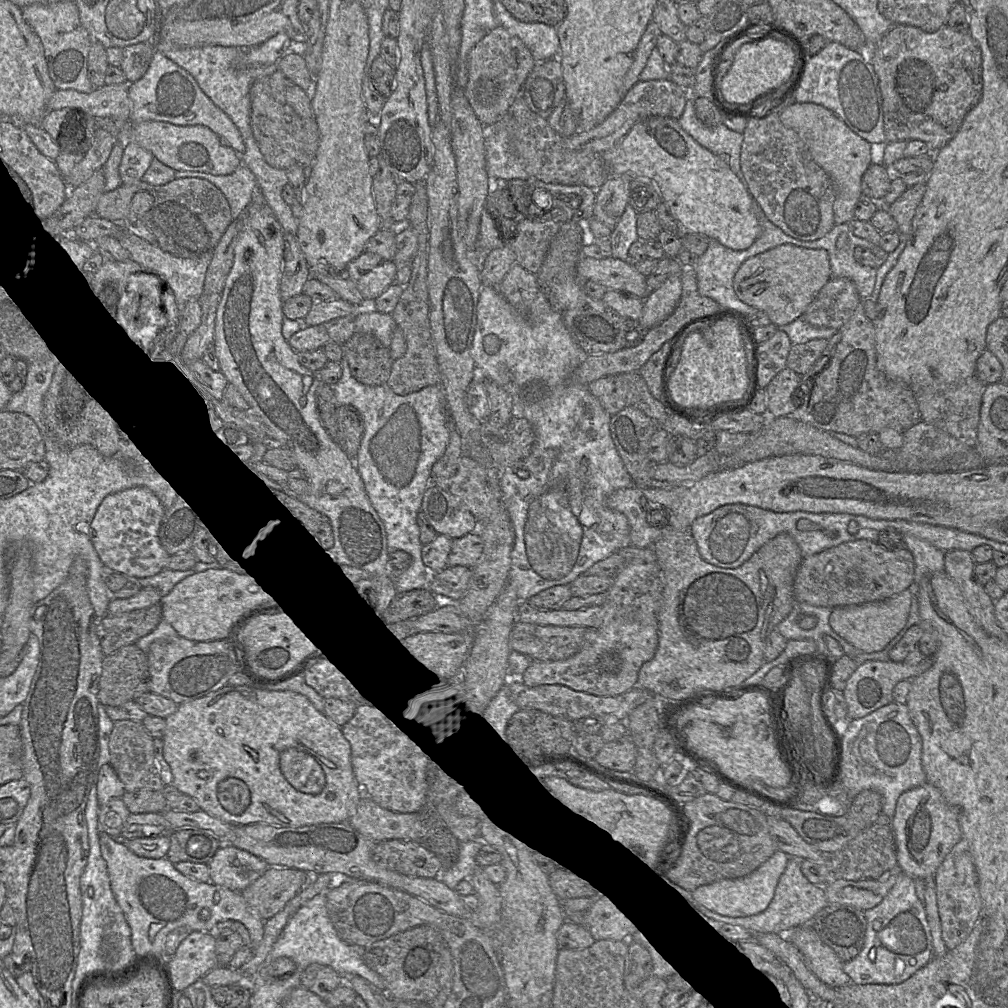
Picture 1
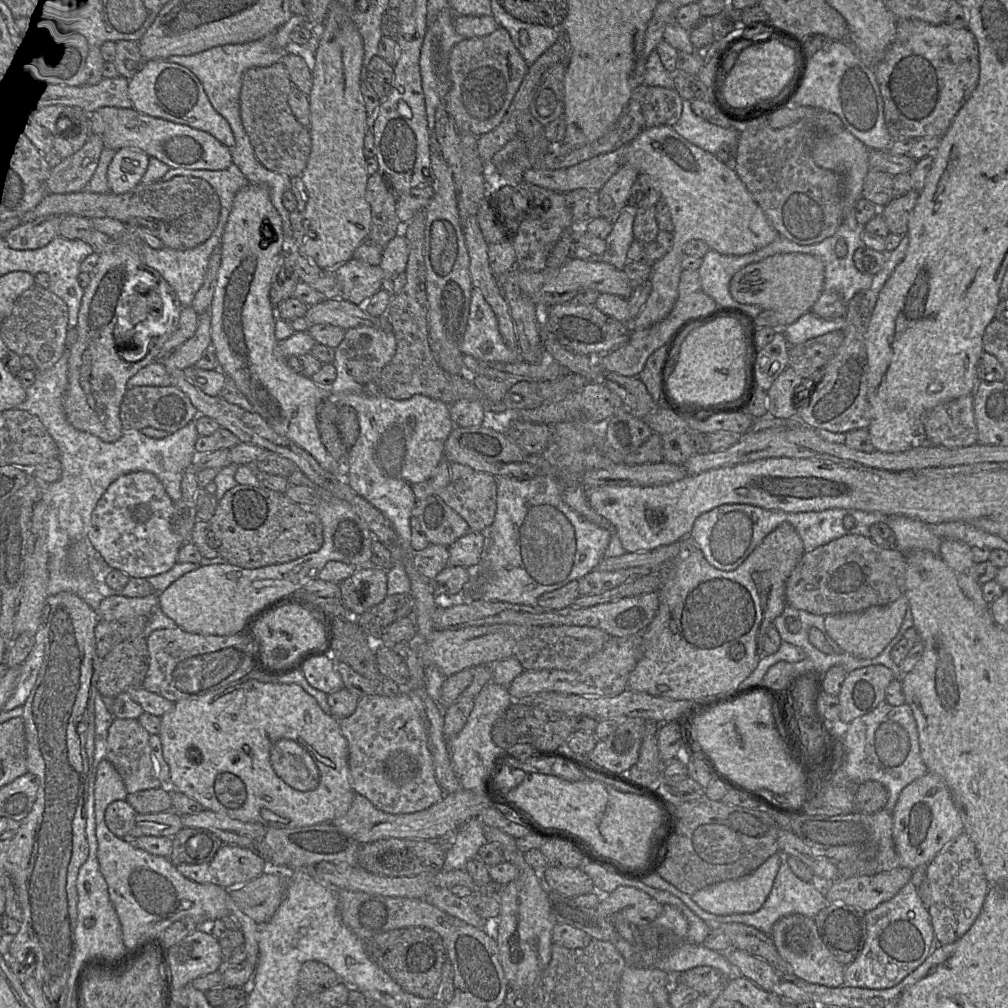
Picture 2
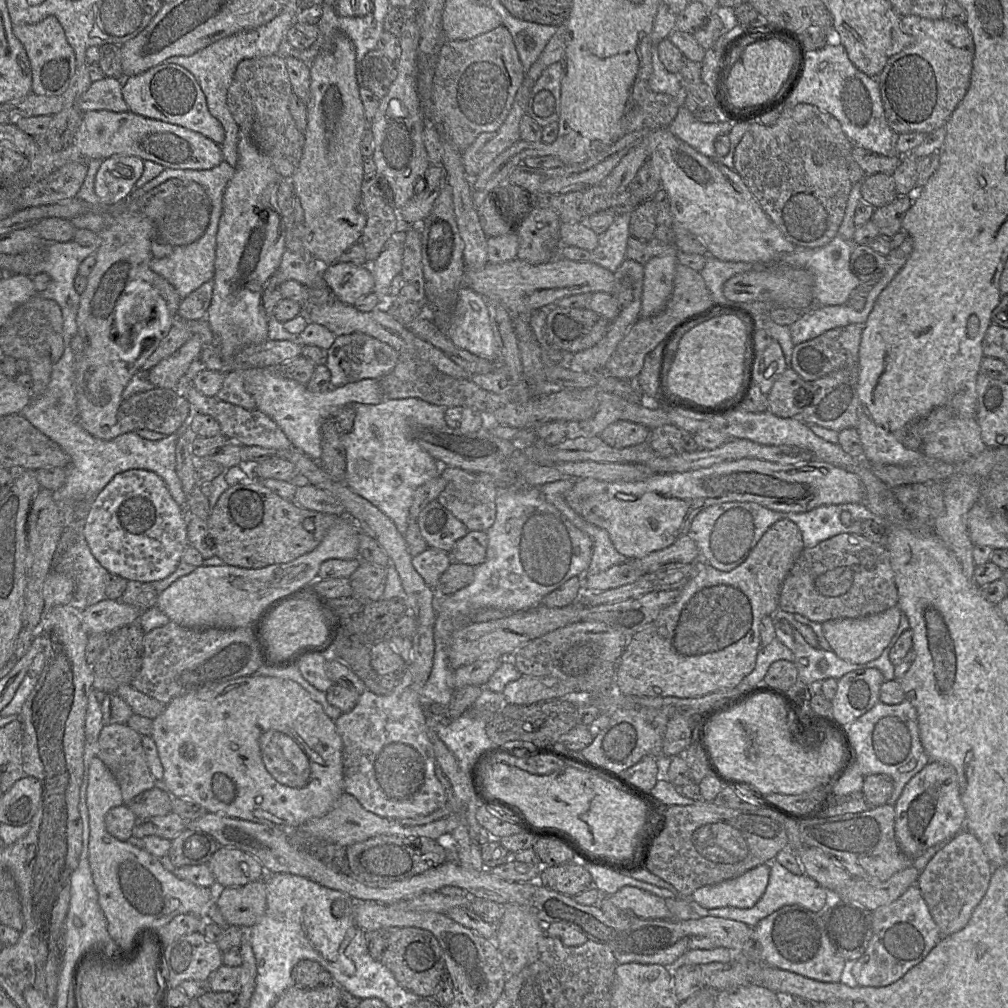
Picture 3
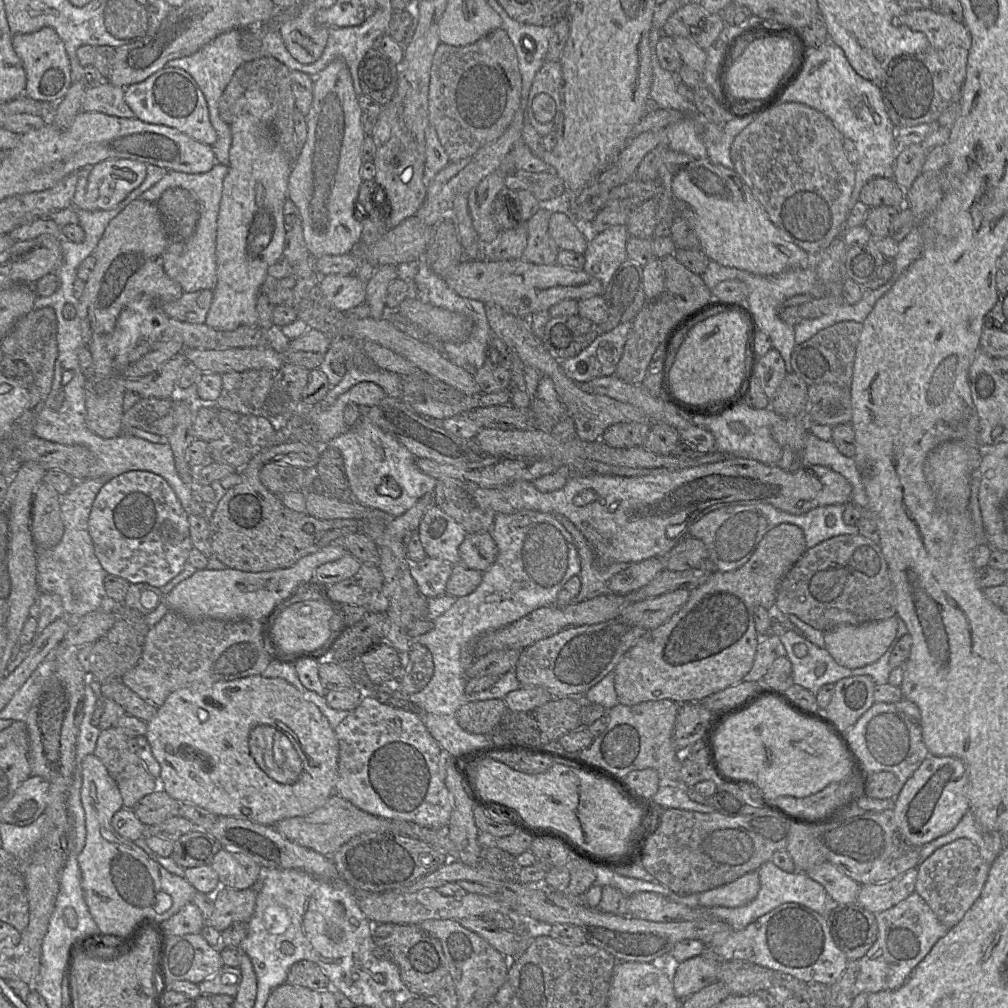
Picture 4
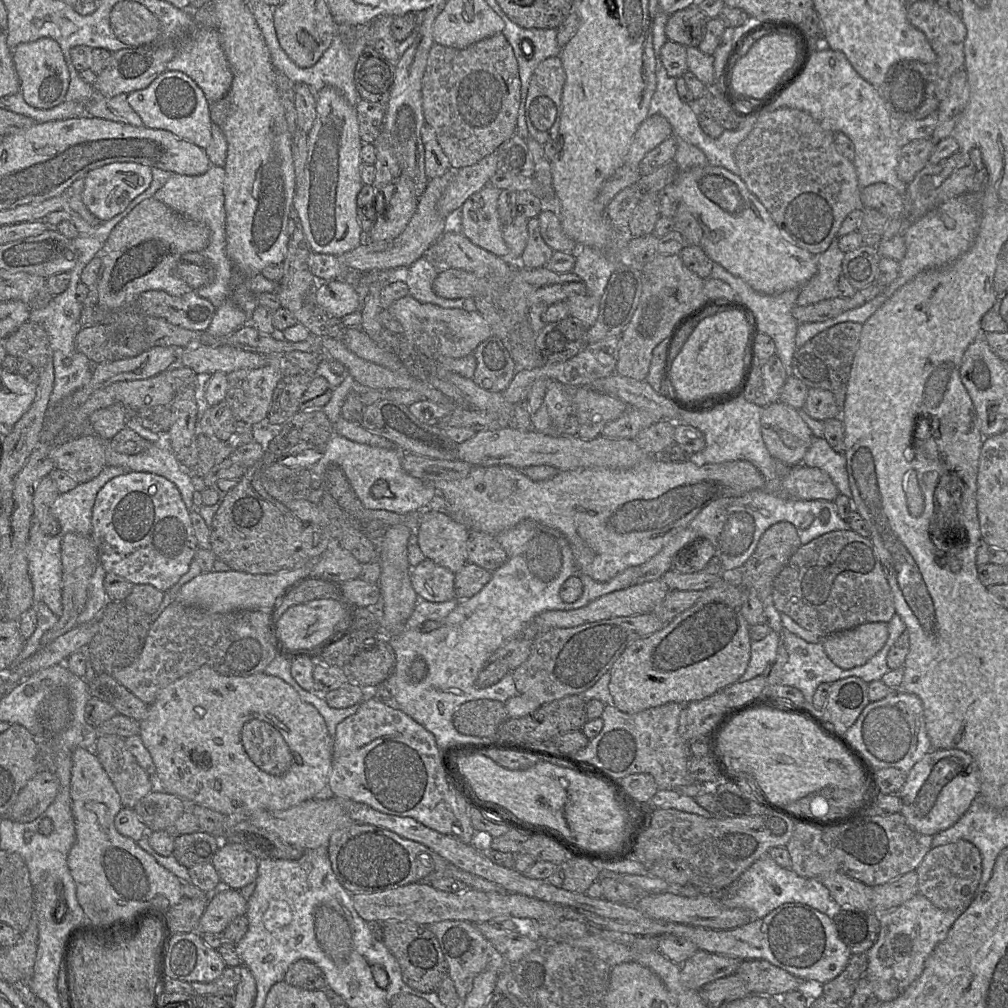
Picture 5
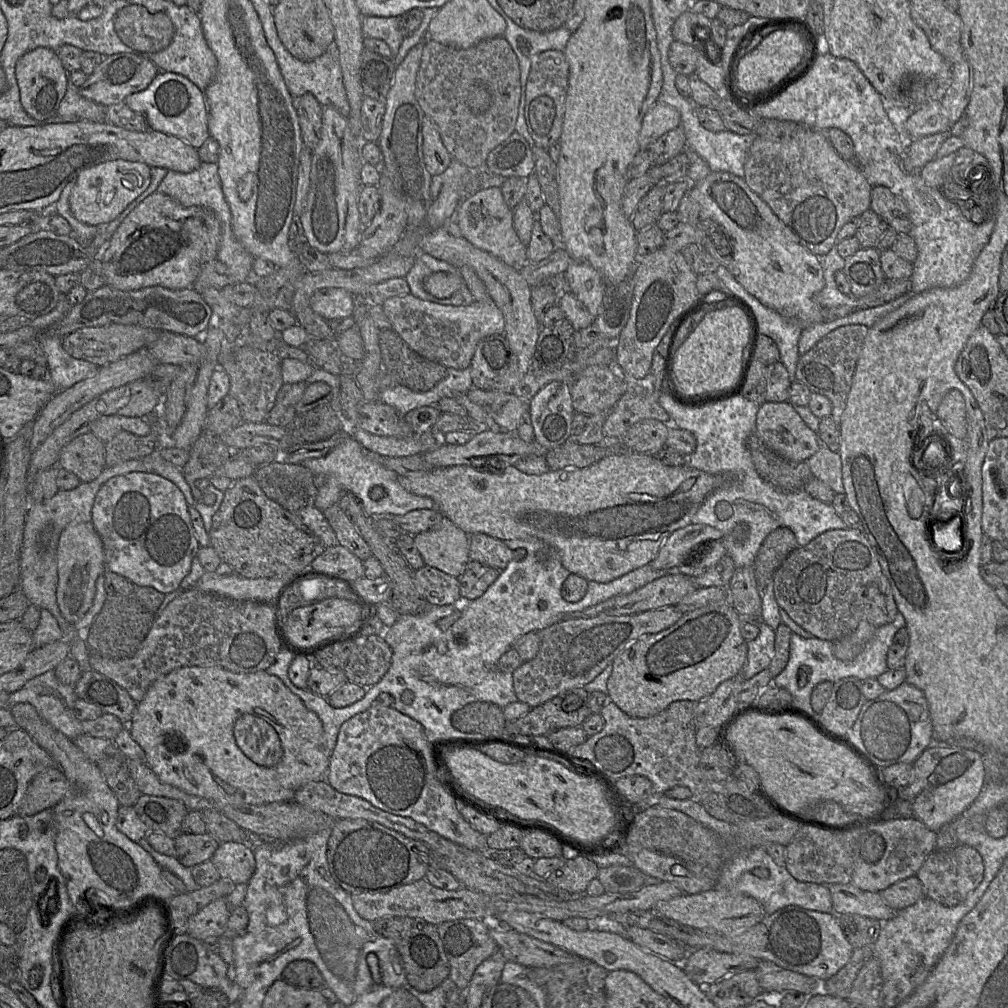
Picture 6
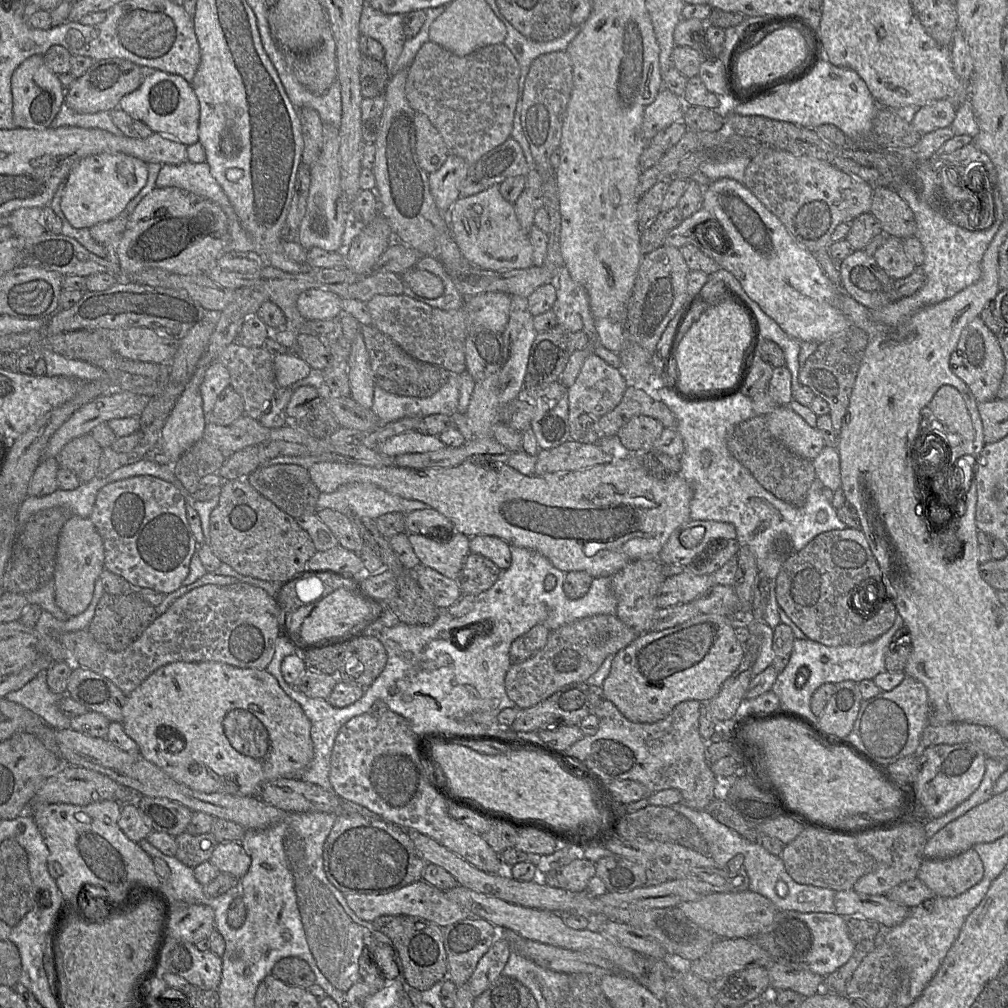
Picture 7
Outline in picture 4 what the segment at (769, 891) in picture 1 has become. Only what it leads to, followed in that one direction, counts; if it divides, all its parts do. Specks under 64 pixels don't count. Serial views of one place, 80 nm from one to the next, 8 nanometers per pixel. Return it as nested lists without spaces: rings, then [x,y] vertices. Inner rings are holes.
[[[758,871],[748,872],[736,880],[724,885],[700,892],[699,906],[739,907],[752,901],[760,888]]]

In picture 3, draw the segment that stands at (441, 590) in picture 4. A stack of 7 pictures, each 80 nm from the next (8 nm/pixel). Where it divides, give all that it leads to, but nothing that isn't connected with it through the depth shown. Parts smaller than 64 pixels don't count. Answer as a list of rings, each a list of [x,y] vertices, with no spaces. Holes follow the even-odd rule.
[[[428,547],[421,554],[412,557],[412,565],[427,586],[435,589],[440,576],[452,563],[450,553]]]

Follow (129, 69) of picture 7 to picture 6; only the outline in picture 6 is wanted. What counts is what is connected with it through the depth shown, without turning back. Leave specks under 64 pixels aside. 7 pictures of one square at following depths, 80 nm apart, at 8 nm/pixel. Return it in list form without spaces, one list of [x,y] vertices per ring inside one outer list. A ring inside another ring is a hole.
[[[118,53],[105,57],[102,63],[90,74],[82,86],[80,94],[103,106],[120,103],[129,95],[146,89],[159,73],[157,66],[150,60],[132,53]]]

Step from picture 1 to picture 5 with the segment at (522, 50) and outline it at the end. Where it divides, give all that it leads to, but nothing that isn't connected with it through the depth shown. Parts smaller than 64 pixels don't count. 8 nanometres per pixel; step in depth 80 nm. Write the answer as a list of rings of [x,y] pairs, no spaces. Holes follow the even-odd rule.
[[[502,33],[466,49],[432,45],[422,77],[423,113],[449,159],[450,169],[473,165],[510,139],[516,133],[520,100],[518,62]]]

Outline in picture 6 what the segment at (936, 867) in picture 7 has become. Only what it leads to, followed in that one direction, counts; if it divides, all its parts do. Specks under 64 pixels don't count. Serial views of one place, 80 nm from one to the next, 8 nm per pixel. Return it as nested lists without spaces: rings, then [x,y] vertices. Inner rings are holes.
[[[958,845],[949,850],[934,850],[924,861],[916,876],[919,878],[925,897],[945,906],[955,906],[968,896],[982,881],[984,862],[973,847]]]

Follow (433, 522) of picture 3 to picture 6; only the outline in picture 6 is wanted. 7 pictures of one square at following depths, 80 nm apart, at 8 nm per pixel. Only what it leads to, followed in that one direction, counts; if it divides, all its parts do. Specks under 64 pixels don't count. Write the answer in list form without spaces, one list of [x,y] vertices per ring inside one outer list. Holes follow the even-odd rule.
[[[447,517],[429,530],[414,536],[424,564],[458,578],[469,558],[470,535]]]

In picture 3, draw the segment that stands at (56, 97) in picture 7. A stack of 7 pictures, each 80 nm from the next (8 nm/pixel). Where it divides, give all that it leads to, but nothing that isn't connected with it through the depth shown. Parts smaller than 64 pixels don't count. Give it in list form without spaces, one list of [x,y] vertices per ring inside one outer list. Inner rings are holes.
[[[55,16],[35,24],[13,24],[13,33],[22,43],[32,71],[31,92],[36,95],[60,96],[68,88],[76,71],[75,51],[67,41],[65,31]]]

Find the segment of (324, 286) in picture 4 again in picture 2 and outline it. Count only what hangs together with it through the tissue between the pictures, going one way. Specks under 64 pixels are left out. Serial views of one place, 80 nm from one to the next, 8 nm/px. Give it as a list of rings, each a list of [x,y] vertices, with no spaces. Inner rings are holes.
[[[351,259],[333,269],[341,284],[341,298],[361,306],[385,287],[385,277],[379,265]]]

